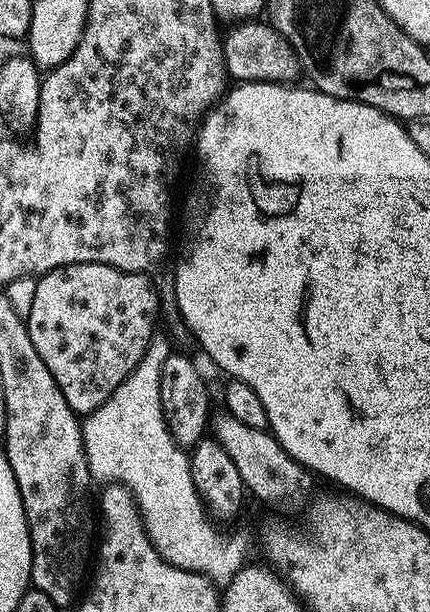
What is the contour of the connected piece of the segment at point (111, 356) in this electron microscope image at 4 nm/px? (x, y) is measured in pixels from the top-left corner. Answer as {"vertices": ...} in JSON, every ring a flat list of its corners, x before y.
{"vertices":[[73,263,52,269,47,275,37,276,36,297,32,297,32,309,24,316,28,337,32,337,32,345,36,345,36,353,40,353,40,361,44,361,44,365,48,365,48,373,52,373,52,377,56,377,56,385,60,385,60,393,64,393,68,405,75,413,95,411,101,403,108,401,111,393,128,378,132,369,136,369,136,365,144,357,148,345,155,339,154,326,158,323,158,315,160,316,159,288,156,286,155,280,152,281,150,278,151,276,146,273,121,271,103,263]]}

